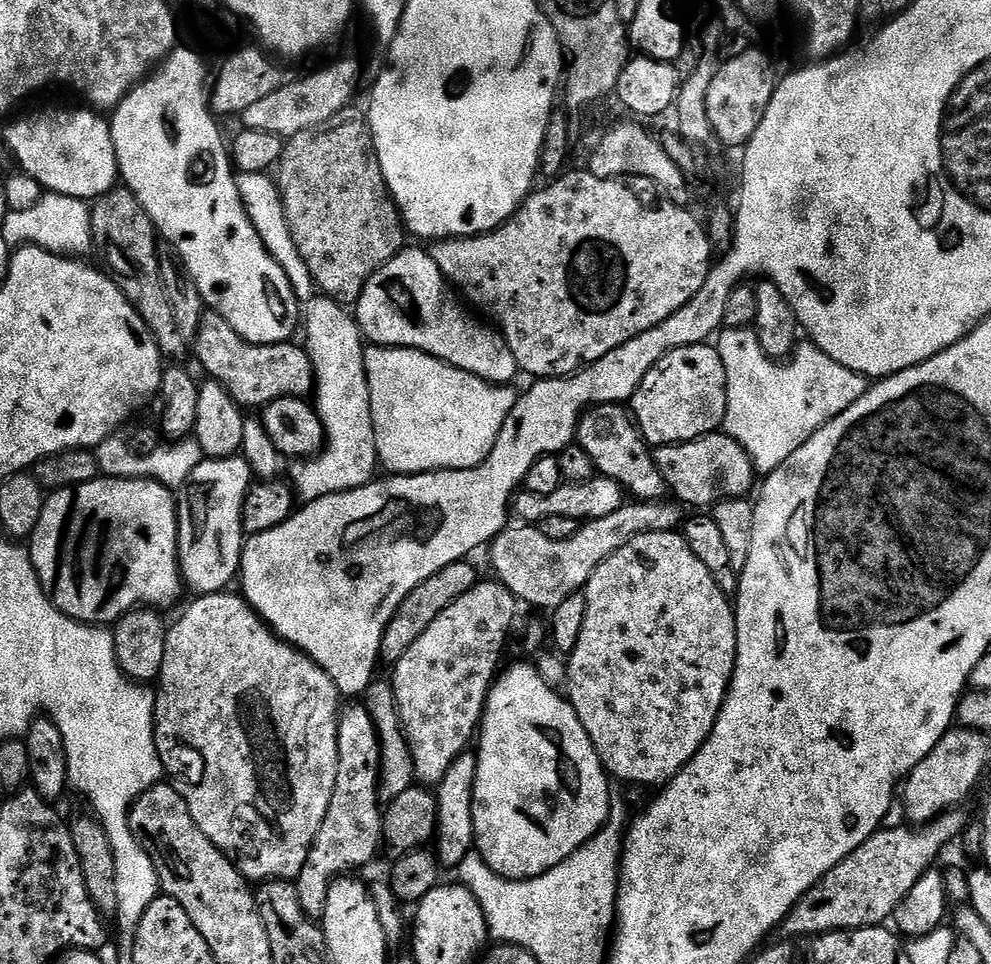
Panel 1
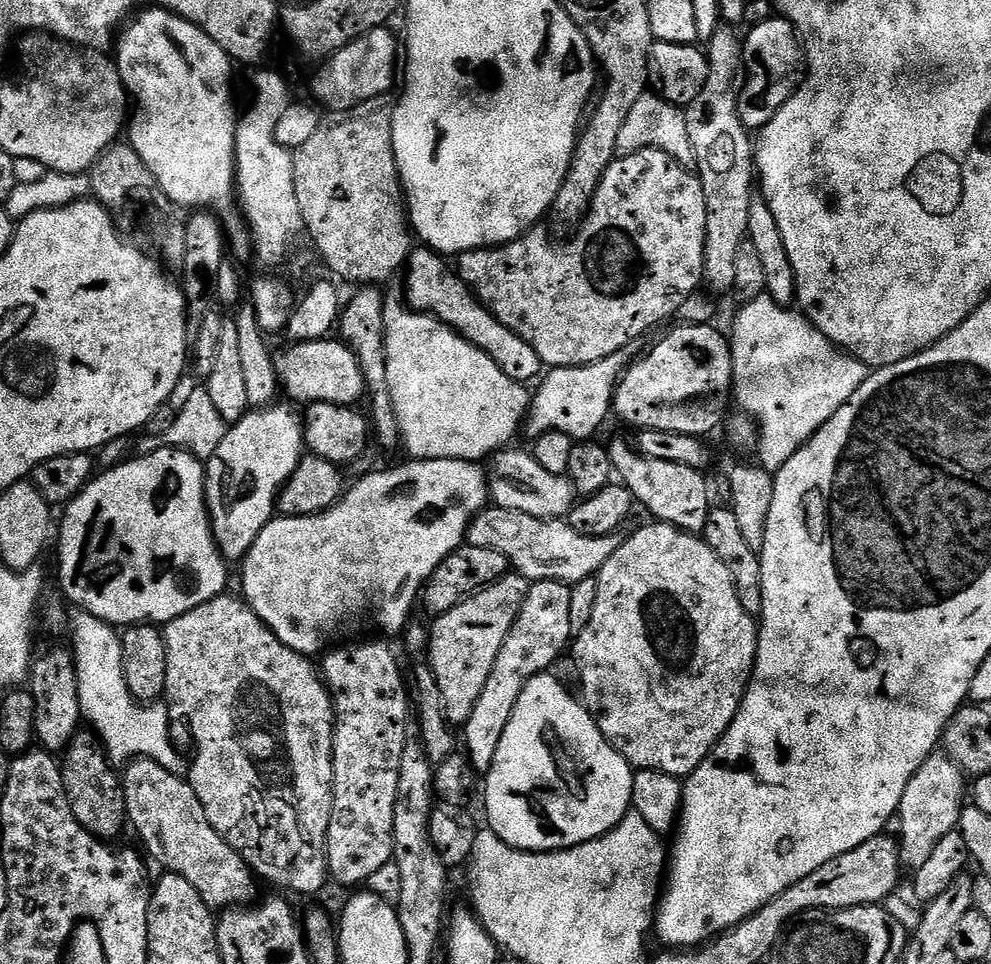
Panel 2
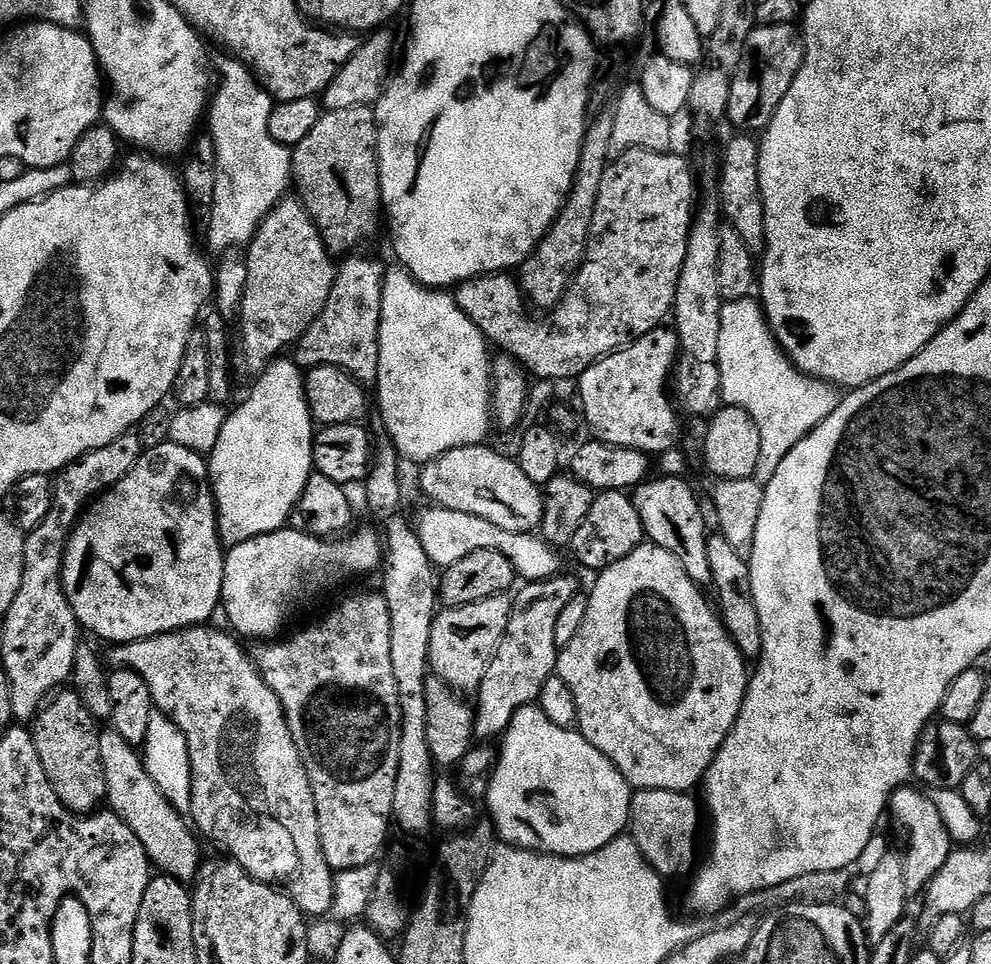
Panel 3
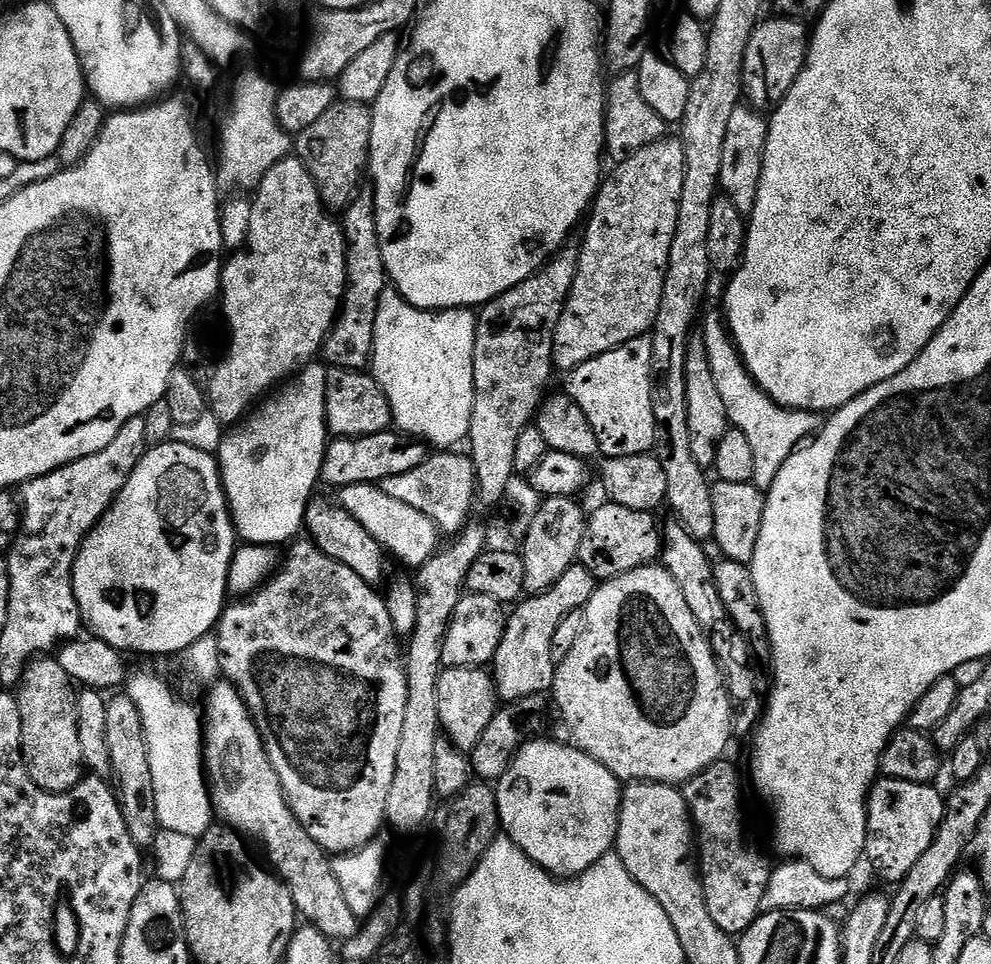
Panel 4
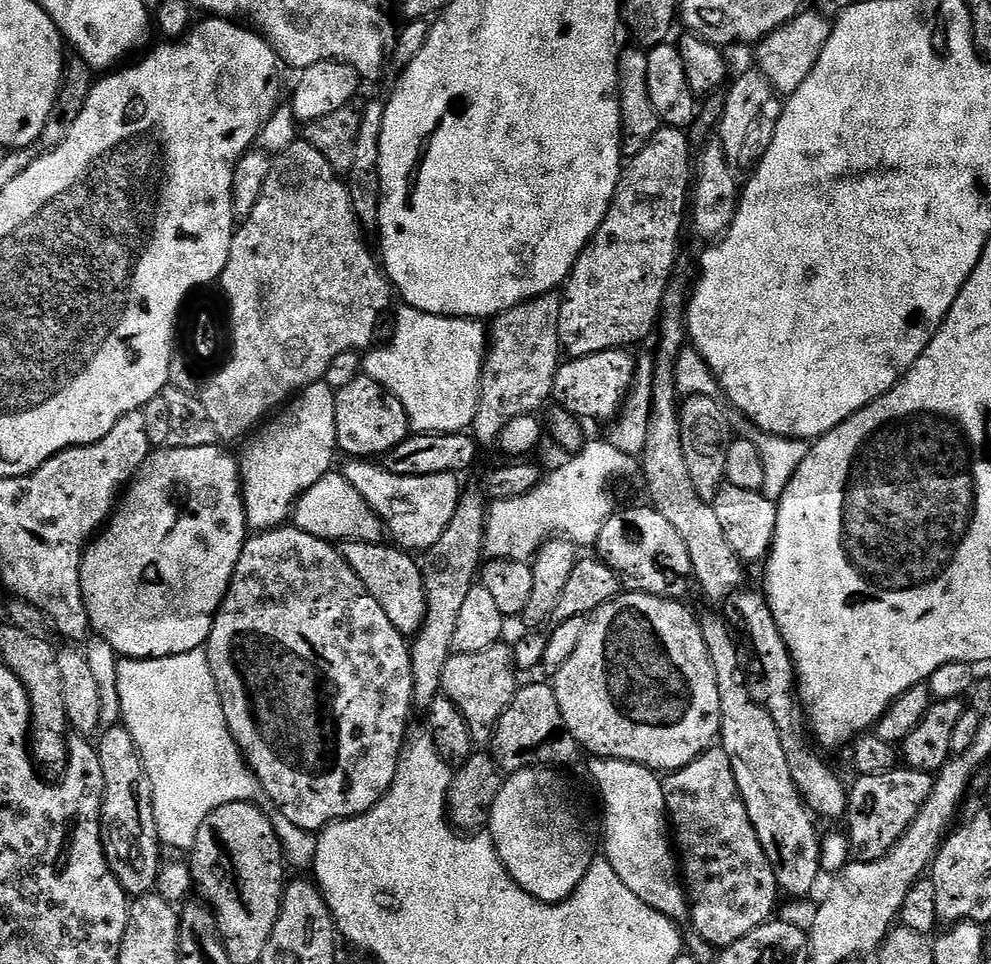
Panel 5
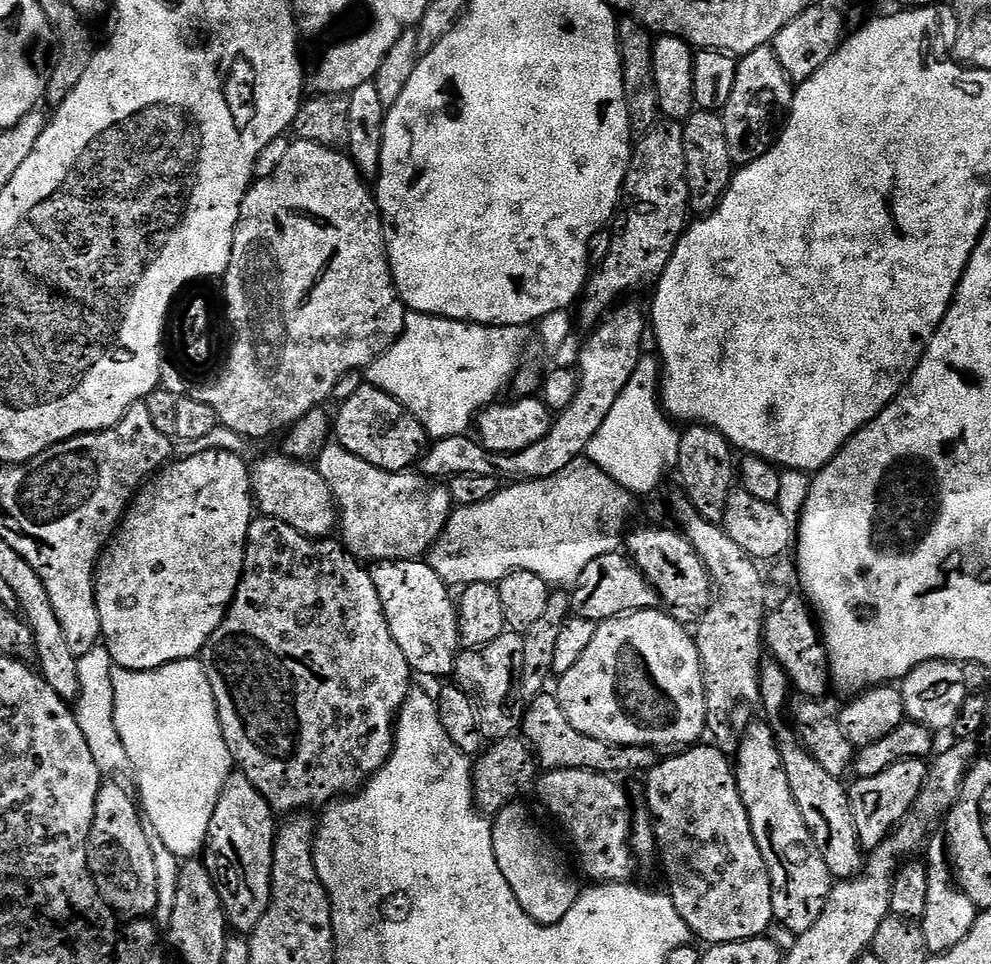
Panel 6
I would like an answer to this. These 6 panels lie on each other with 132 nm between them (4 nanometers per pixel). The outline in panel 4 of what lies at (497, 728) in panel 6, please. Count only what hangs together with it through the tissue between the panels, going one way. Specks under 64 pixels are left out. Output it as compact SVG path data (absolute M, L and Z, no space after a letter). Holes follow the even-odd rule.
M487 667L444 668L438 678L438 714L443 735L458 750L469 754L476 751L482 733L490 726L498 707L496 682Z

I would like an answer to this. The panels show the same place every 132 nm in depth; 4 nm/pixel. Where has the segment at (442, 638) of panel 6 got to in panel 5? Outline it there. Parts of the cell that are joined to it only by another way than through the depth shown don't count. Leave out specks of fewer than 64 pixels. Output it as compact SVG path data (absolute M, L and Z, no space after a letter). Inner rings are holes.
M345 541L341 552L349 566L358 574L366 590L382 606L386 618L400 631L405 638L415 637L424 621L424 579L420 573L420 564L412 561L413 557L399 547L387 548L387 543L362 543L360 541Z

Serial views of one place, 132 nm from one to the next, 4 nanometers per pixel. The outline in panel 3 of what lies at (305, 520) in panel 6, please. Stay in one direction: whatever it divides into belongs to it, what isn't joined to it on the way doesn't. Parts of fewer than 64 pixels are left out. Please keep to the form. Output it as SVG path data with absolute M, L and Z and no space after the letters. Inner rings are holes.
M428 506L414 527L430 562L440 570L454 566L454 562L462 562L462 558L466 558L466 554L474 554L474 550L498 550L498 554L506 554L506 558L510 558L521 581L548 580L561 571L560 556L556 553L559 551L549 541L532 532L502 530L502 526L494 526L494 522L486 522L486 518L478 518L474 514Z

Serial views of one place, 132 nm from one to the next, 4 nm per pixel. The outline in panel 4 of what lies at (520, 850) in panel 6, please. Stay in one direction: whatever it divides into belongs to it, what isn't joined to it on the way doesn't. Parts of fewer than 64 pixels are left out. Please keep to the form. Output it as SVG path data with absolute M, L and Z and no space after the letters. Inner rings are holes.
M544 738L529 739L512 759L504 777L495 785L500 826L507 839L514 841L522 852L553 878L581 876L594 866L594 862L613 851L620 821L622 784L589 752L571 743L559 744L556 740L540 739Z

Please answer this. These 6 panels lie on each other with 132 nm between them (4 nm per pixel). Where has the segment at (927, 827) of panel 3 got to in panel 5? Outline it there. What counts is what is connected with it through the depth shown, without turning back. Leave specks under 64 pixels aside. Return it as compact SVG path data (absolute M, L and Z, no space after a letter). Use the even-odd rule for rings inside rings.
M897 766L890 772L873 776L856 776L848 788L846 813L851 855L856 860L877 860L886 855L922 810L930 796L933 779L933 773L919 772L907 766Z

